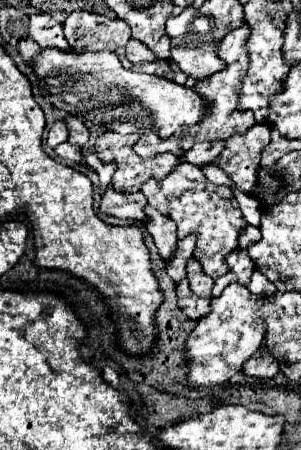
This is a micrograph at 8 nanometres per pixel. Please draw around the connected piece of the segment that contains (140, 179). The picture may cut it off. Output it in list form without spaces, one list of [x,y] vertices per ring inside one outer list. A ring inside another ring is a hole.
[[[105,132],[97,138],[95,154],[103,162],[115,162],[117,172],[113,176],[113,188],[127,192],[139,192],[149,178],[165,178],[181,162],[175,154],[159,154],[155,160],[143,160],[135,154],[133,144],[139,134],[121,136],[117,132]]]

